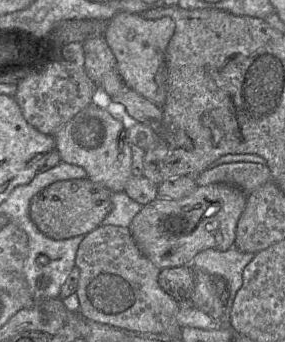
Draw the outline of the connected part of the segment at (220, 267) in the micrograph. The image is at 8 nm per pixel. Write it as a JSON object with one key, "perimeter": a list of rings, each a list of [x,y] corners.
{"perimeter":[[[236,246],[226,251],[206,249],[199,252],[190,264],[194,270],[221,276],[229,283],[229,299],[222,316],[222,321],[228,326],[233,300],[243,283],[243,270],[254,256],[253,253],[240,251]]]}

